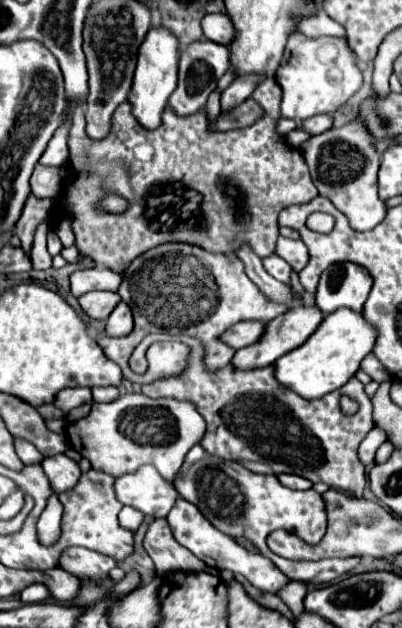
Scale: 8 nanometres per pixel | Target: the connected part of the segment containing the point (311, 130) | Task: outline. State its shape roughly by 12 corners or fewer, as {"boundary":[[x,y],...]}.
{"boundary":[[315,115],[299,125],[313,137],[331,129],[331,115]]}

